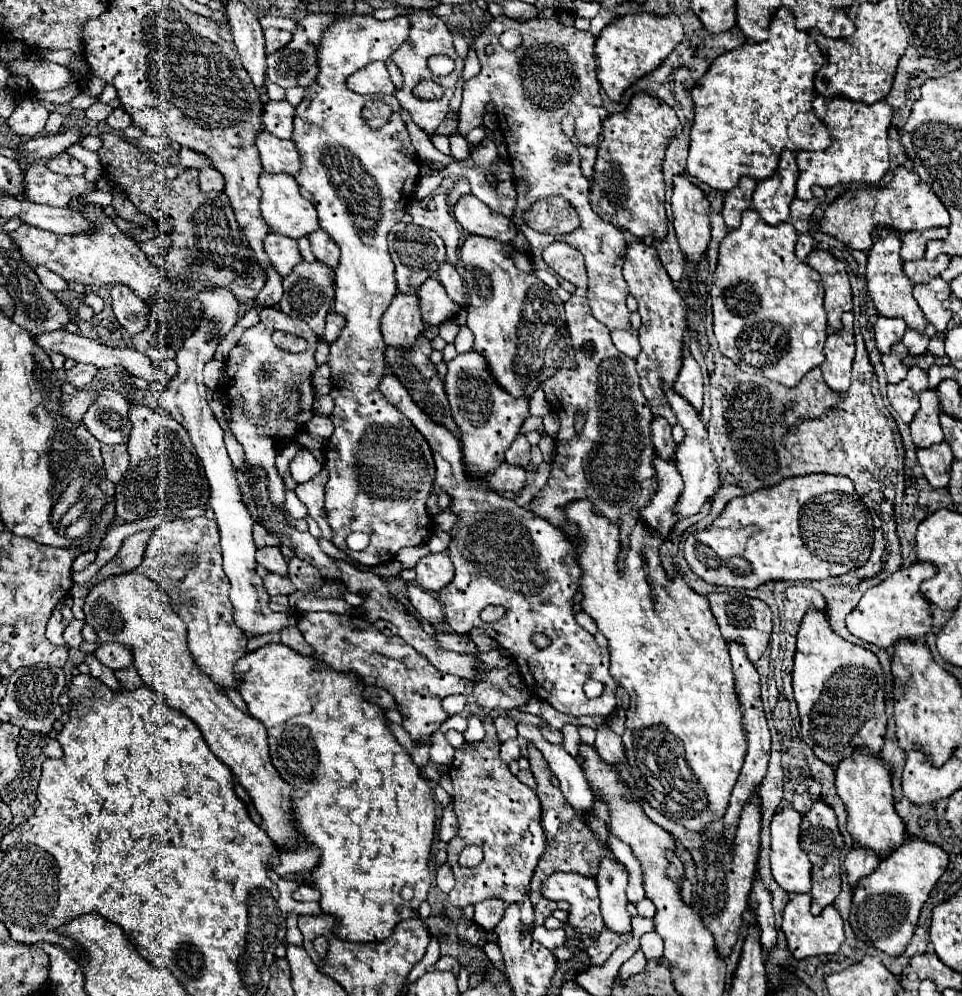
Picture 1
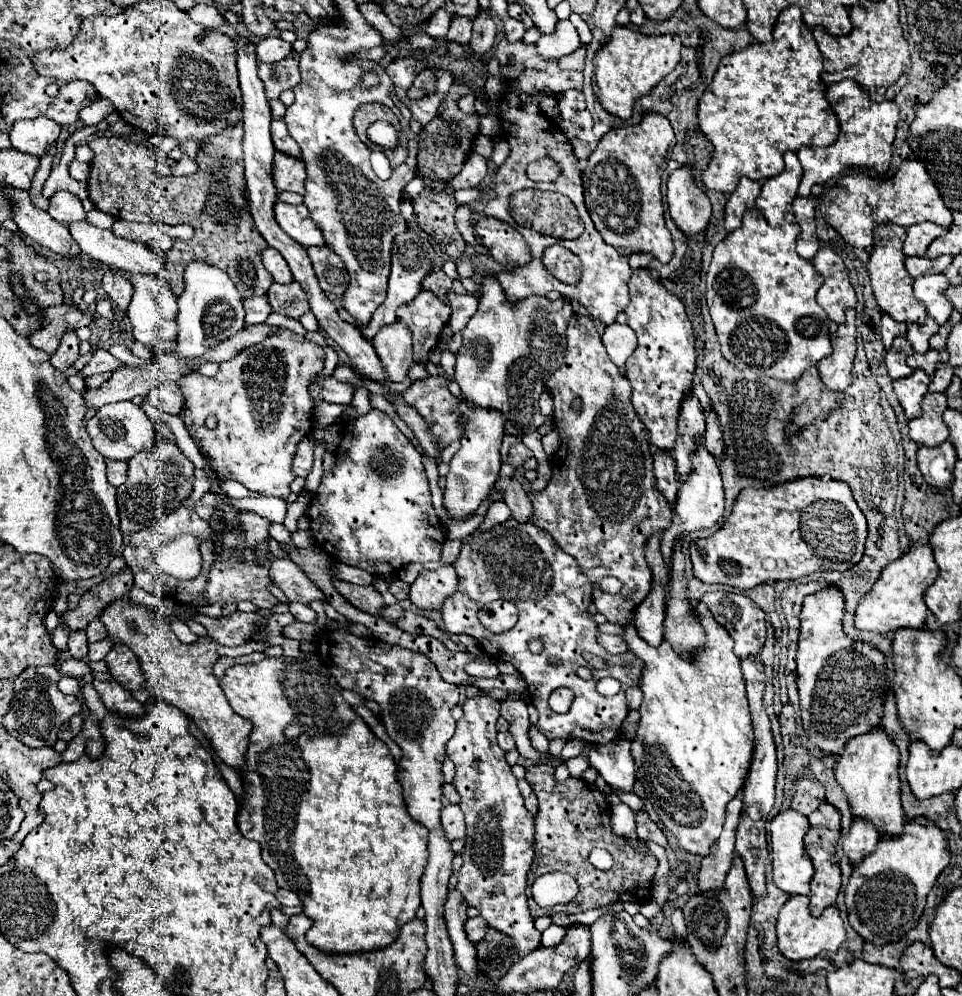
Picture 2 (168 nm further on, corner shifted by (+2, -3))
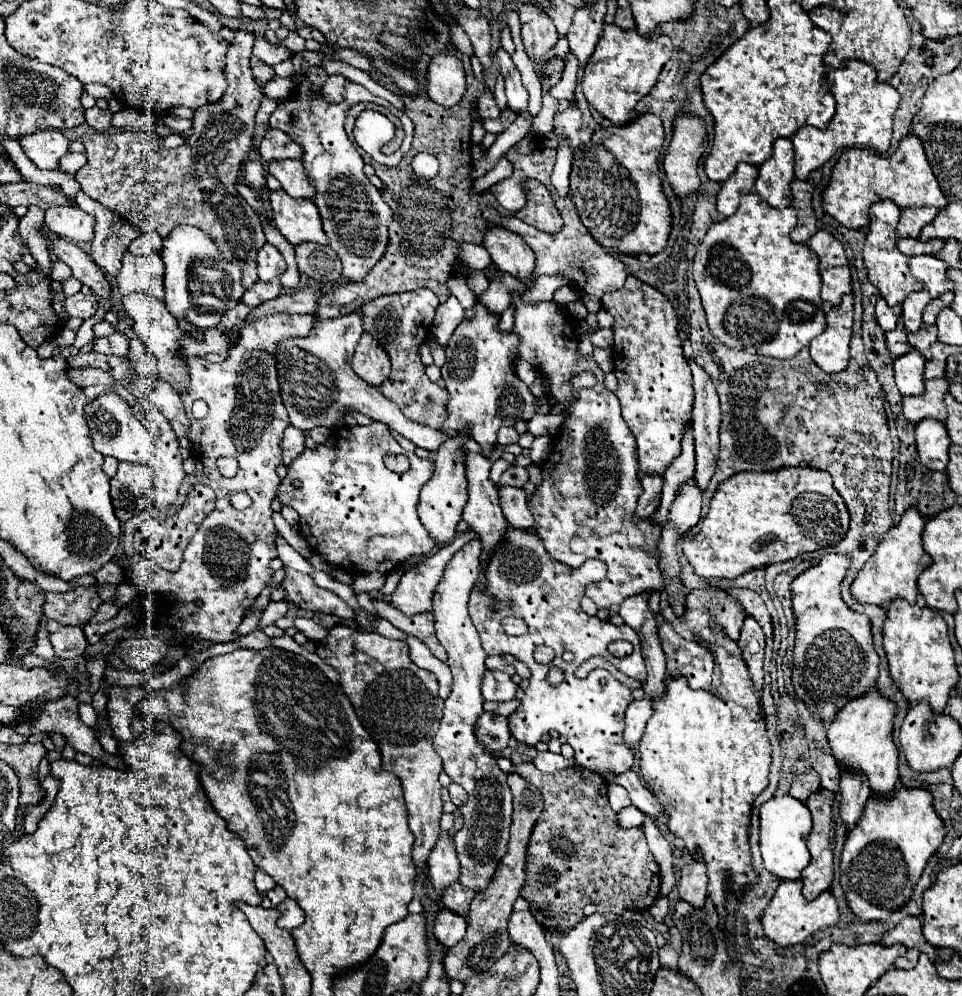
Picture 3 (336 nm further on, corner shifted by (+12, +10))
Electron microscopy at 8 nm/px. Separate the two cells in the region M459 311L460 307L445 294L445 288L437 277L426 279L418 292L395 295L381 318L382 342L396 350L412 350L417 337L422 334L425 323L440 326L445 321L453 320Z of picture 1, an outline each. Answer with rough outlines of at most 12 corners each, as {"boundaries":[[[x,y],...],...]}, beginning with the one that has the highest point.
{"boundaries":[[[437,277],[417,292],[422,322],[440,326],[460,307]],[[417,292],[398,293],[382,342],[412,350],[423,325]]]}

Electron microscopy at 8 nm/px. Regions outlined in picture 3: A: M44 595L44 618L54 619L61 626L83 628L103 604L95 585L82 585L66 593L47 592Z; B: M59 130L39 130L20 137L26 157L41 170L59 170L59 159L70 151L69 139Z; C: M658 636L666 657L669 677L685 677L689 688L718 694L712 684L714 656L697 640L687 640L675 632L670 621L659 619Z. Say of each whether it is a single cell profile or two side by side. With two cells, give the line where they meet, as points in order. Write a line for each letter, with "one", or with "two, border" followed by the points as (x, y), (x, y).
A: one
B: one
C: one

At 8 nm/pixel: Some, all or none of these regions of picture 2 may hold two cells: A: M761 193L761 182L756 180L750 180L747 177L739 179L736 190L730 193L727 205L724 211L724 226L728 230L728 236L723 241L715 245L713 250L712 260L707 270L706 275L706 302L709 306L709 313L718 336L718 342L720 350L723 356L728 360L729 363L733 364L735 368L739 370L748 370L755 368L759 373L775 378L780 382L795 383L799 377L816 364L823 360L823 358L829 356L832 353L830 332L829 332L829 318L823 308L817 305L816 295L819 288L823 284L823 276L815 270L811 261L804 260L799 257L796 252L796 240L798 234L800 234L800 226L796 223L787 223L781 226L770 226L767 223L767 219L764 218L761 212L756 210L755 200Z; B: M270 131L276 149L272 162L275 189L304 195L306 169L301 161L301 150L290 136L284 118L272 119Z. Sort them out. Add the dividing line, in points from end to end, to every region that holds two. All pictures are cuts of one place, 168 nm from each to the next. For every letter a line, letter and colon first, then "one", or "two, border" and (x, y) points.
A: two, border (755, 209), (747, 209), (742, 214), (740, 224), (728, 233)
B: two, border (276, 150), (289, 153), (300, 159)

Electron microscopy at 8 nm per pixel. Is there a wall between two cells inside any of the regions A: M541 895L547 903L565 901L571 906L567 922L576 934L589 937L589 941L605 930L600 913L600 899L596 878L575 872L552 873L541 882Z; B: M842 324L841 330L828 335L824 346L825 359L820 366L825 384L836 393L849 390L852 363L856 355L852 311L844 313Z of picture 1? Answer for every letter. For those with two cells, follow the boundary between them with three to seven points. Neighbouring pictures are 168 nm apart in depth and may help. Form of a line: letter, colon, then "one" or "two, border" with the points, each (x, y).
A: one
B: one

